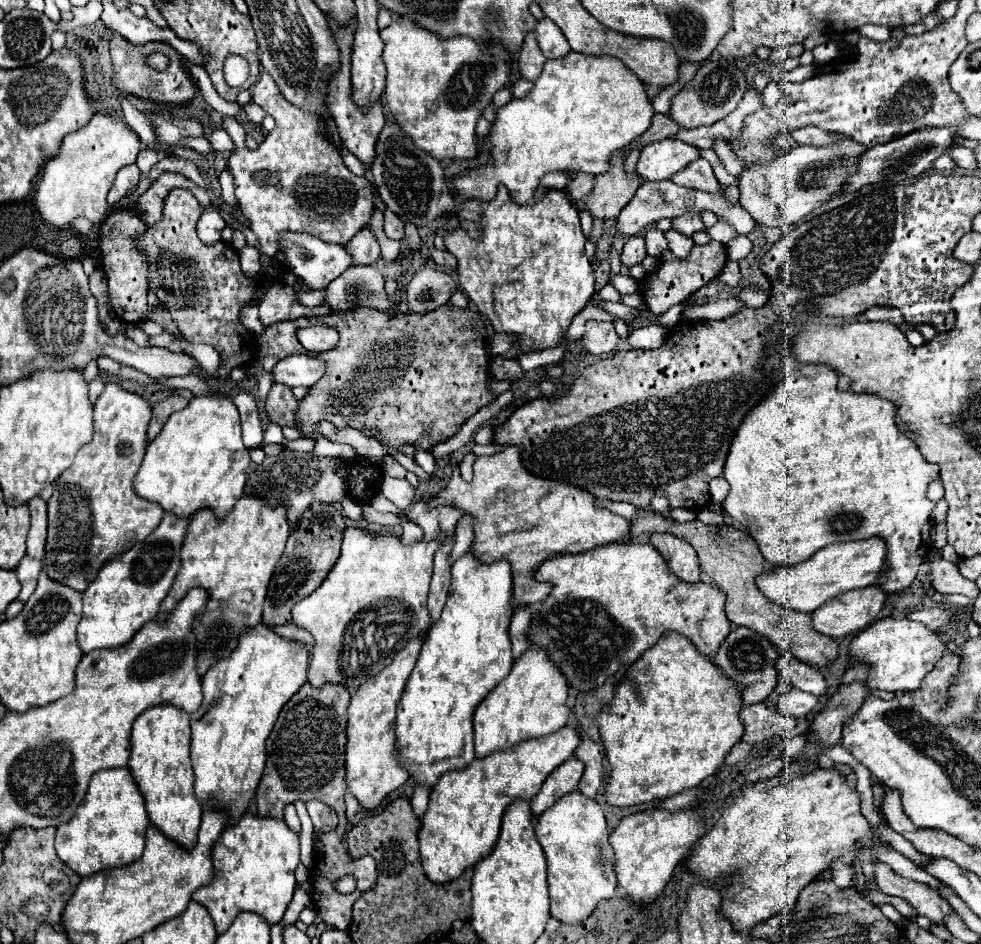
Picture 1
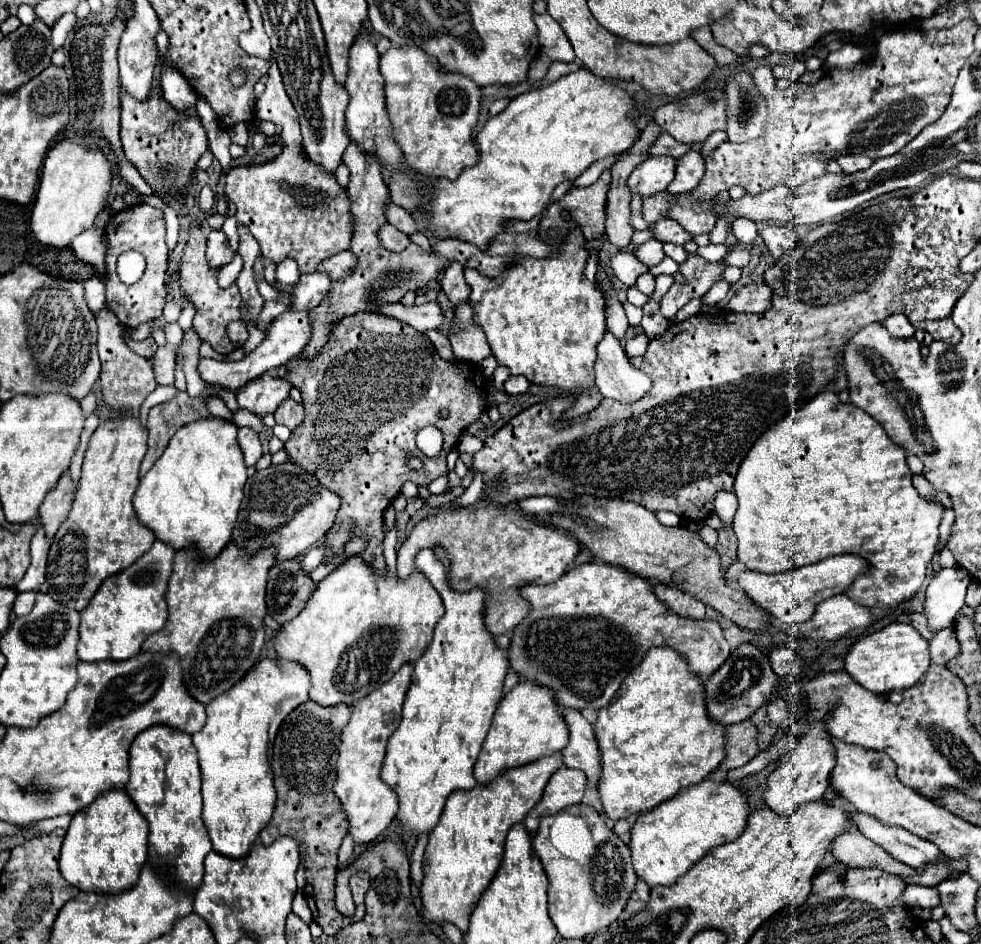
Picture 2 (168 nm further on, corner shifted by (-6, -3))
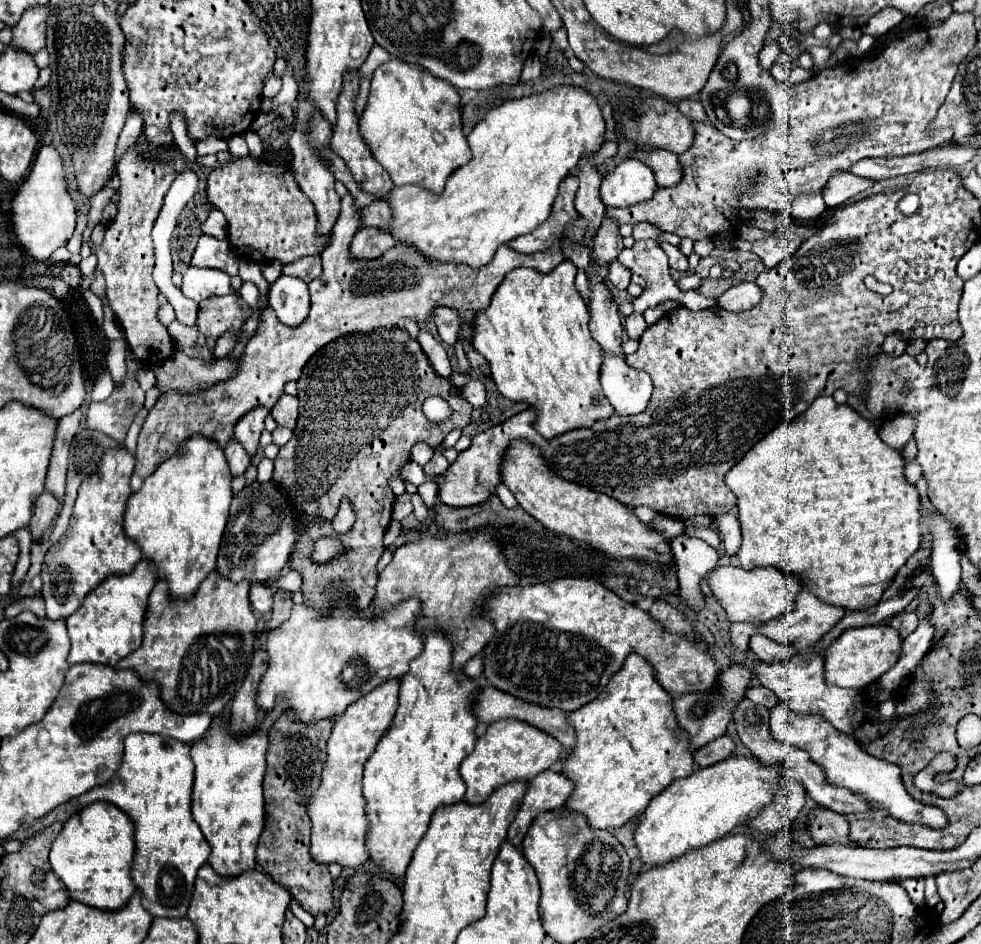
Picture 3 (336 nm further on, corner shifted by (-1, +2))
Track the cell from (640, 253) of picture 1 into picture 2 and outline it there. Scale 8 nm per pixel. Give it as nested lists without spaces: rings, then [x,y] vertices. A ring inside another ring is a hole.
[[[619,251],[615,257],[611,257],[611,269],[615,277],[627,287],[633,287],[637,277],[647,271],[647,267],[631,251]]]

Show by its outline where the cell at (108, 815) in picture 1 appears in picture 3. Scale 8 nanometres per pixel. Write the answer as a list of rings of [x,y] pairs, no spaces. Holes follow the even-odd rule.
[[[100,800],[88,804],[64,824],[52,844],[50,864],[54,874],[66,884],[72,900],[102,910],[118,910],[136,890],[132,880],[134,850],[132,820],[118,806]]]

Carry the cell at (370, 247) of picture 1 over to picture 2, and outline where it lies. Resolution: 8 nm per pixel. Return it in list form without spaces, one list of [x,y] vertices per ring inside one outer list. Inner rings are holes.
[[[343,251],[339,255],[333,255],[331,259],[323,259],[317,271],[327,271],[327,275],[331,275],[333,281],[339,281],[355,267],[355,263],[357,263],[355,255],[351,251]]]

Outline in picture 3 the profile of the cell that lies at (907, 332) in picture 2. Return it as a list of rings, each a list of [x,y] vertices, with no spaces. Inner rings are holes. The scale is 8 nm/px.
[[[898,332],[888,334],[886,340],[884,340],[884,344],[882,344],[882,350],[886,354],[892,354],[892,356],[900,356],[904,352],[904,348],[906,348],[906,340]]]

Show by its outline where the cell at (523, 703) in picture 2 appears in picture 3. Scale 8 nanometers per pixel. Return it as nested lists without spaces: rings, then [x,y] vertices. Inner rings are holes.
[[[502,718],[498,722],[492,722],[484,736],[478,738],[474,752],[462,760],[460,776],[466,782],[466,796],[464,800],[470,804],[484,802],[490,792],[510,780],[532,780],[542,770],[548,770],[560,756],[562,744],[538,730],[536,726],[522,722],[518,718]]]

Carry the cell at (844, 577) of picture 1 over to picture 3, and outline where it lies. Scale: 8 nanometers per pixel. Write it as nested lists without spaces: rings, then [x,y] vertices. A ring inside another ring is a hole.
[[[718,566],[710,572],[708,584],[732,622],[768,622],[782,614],[788,614],[794,608],[796,594],[806,590],[798,576],[782,574],[772,566],[754,570],[744,570],[740,566]]]

